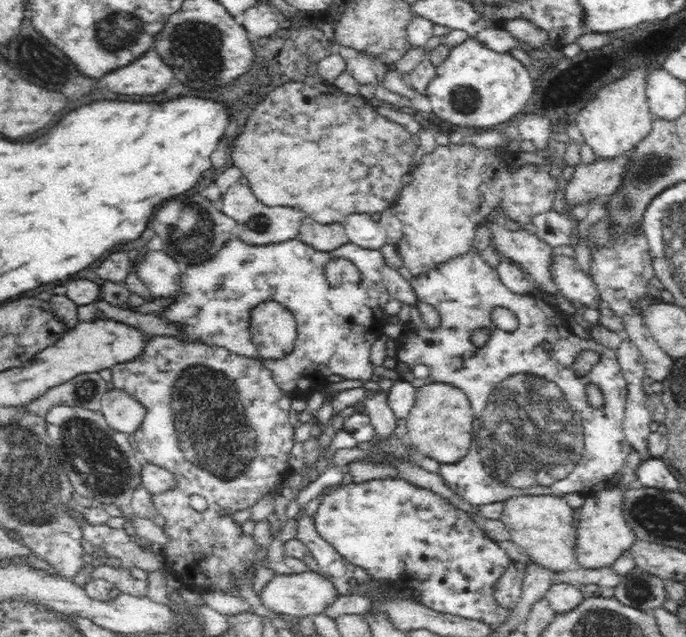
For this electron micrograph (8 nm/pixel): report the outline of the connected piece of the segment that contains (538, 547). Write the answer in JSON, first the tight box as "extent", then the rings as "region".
{"extent":[500,495,577,572],"region":[[[556,495],[509,496],[502,502],[500,522],[504,522],[512,542],[538,564],[562,572],[577,567],[574,562],[576,509],[566,501],[566,497]]]}

